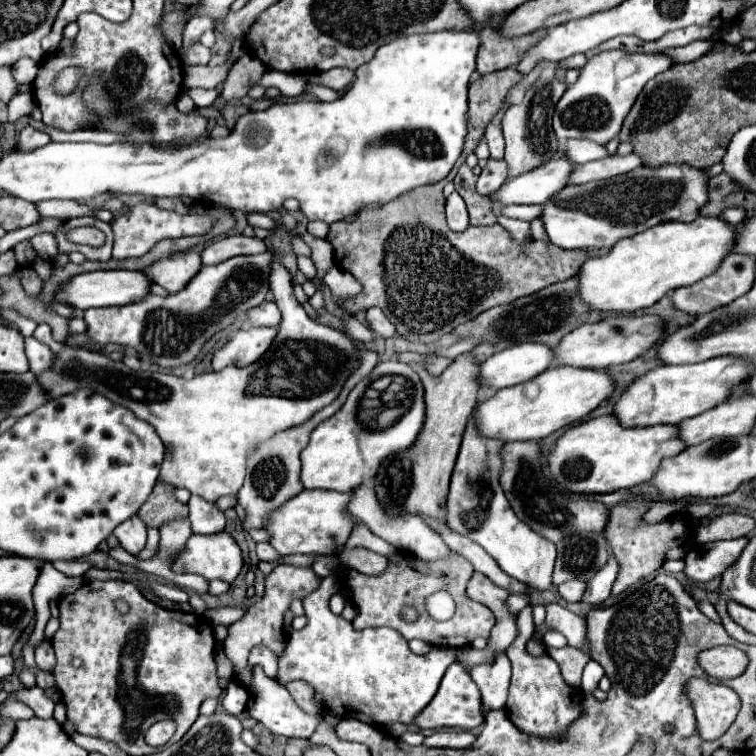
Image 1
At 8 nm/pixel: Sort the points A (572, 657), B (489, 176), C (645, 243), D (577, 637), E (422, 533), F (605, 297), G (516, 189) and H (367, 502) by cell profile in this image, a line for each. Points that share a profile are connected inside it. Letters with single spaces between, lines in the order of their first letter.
A
B
C F
D
E H
G

